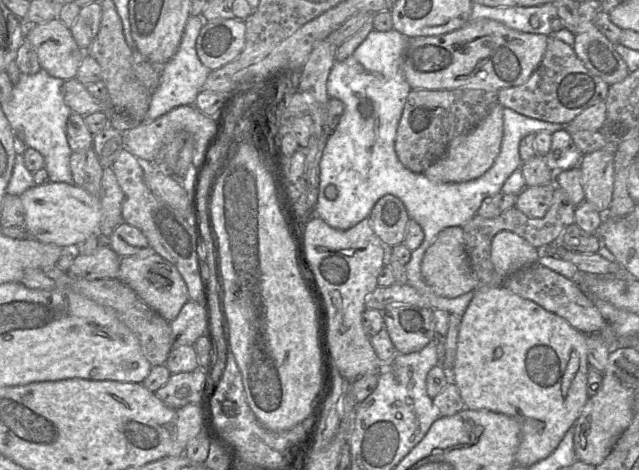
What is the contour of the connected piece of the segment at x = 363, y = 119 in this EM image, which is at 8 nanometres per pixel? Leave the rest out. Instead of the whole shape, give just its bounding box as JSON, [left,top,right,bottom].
[314,29,566,319]

